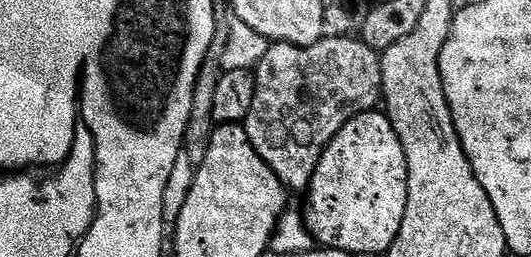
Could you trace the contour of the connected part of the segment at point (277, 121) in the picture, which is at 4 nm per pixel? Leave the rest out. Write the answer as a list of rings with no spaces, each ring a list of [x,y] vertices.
[[[327,34],[309,46],[275,42],[254,69],[253,106],[245,121],[249,142],[292,193],[303,194],[310,188],[317,162],[321,162],[321,154],[337,138],[341,126],[380,103],[380,53],[353,37]]]

